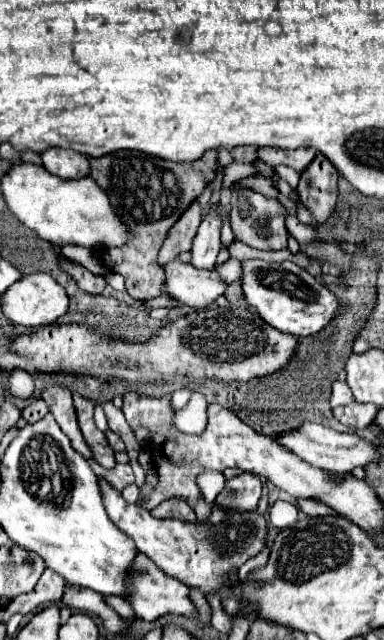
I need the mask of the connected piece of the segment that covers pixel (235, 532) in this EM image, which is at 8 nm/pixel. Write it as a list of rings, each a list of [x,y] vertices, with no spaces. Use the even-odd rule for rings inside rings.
[[[98,477],[104,509],[110,517],[110,521],[126,533],[138,547],[138,551],[146,553],[164,573],[170,573],[172,577],[180,579],[186,585],[200,587],[202,593],[210,593],[220,589],[224,583],[228,589],[222,591],[222,605],[226,613],[234,615],[242,609],[242,601],[236,597],[230,597],[230,577],[228,571],[232,567],[242,565],[248,557],[254,557],[266,543],[266,519],[252,511],[252,513],[228,513],[224,509],[212,509],[208,527],[202,523],[190,525],[176,519],[154,519],[150,511],[126,503],[122,493],[114,489],[106,479]],[[200,545],[200,551],[198,551]]]

